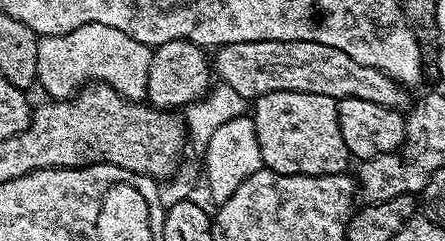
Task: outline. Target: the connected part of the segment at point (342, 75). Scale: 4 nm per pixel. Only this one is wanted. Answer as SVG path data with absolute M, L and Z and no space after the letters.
M244 41L224 43L217 48L215 55L212 67L217 78L219 75L218 79L223 84L236 89L249 101L273 91L295 91L316 93L337 100L372 101L376 105L395 109L407 106L408 91L399 80L380 69L352 61L348 53L340 53L340 49L332 49L332 45L320 45L316 41Z

